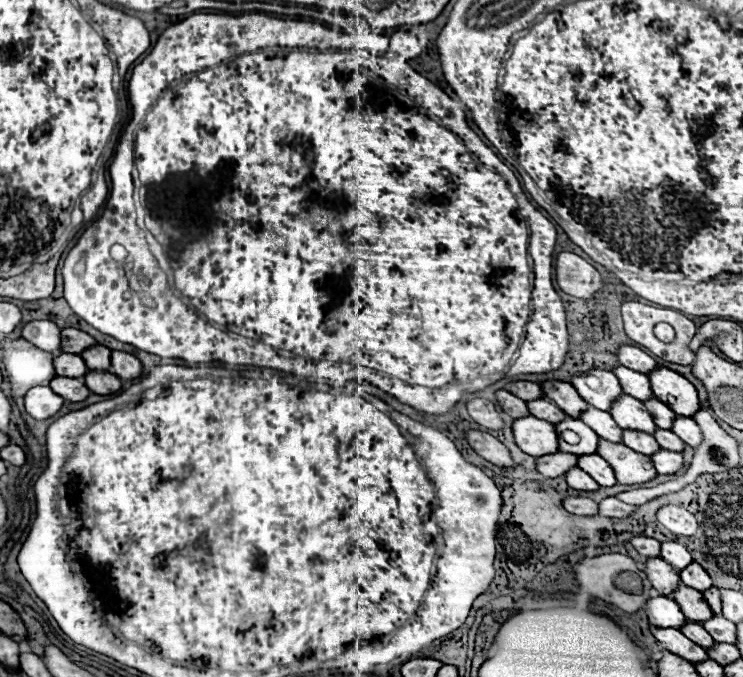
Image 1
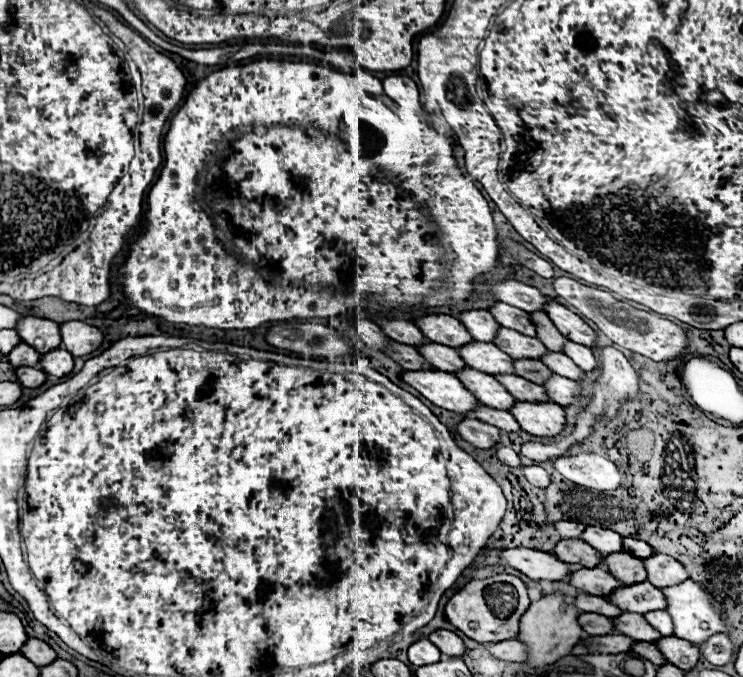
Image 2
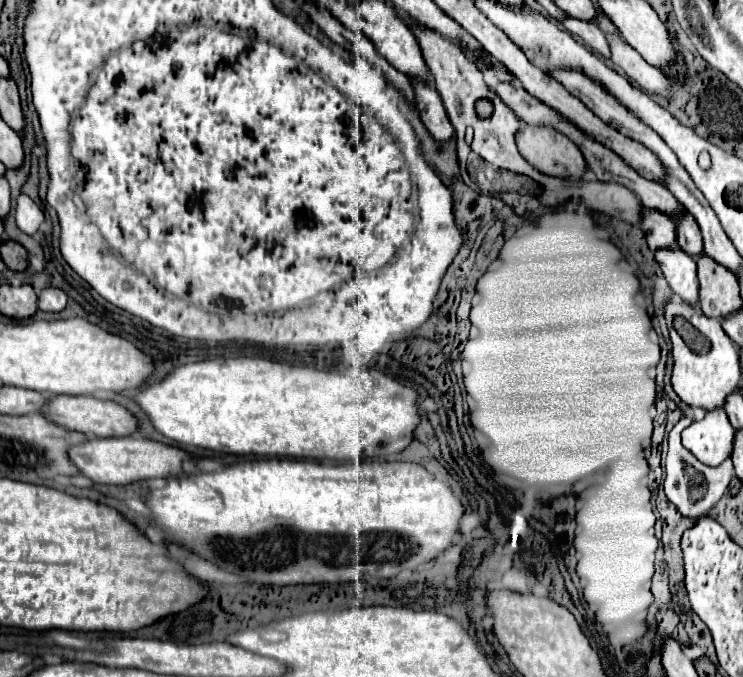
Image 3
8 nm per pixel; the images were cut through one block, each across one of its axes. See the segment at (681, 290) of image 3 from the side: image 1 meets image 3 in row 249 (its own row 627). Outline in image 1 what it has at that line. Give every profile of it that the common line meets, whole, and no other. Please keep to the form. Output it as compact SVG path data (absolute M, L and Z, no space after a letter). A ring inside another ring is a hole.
M652 596L644 606L650 624L658 628L680 628L686 622L686 616L678 608L678 604L668 596Z

